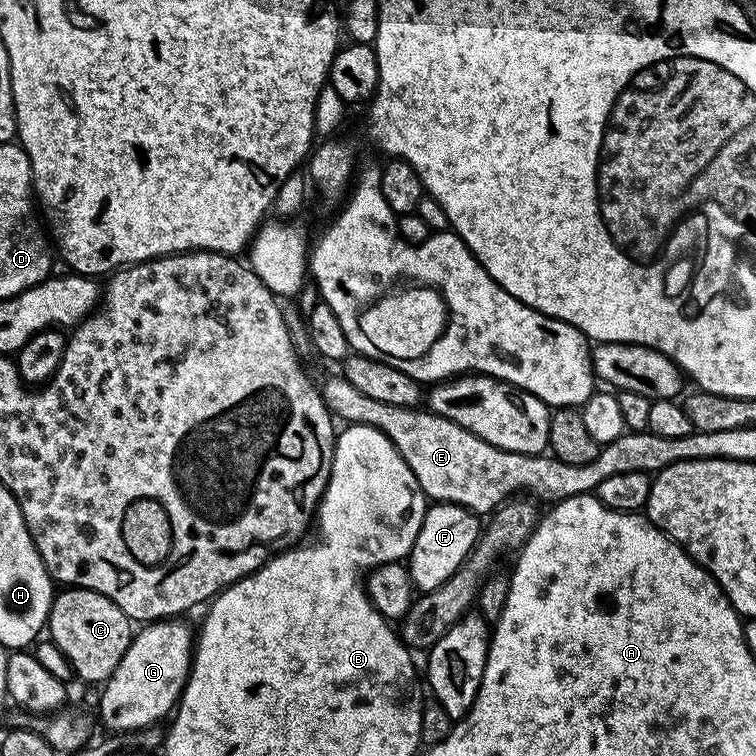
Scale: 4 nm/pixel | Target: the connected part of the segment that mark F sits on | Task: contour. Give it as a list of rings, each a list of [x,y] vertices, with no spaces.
[[[433,503],[428,511],[424,513],[424,521],[418,530],[418,538],[414,538],[412,551],[406,557],[406,567],[413,585],[421,593],[426,593],[438,586],[442,586],[442,582],[446,582],[446,578],[450,578],[462,566],[462,562],[468,557],[469,552],[476,544],[481,531],[481,517],[473,512],[471,508],[463,508],[457,504]]]

